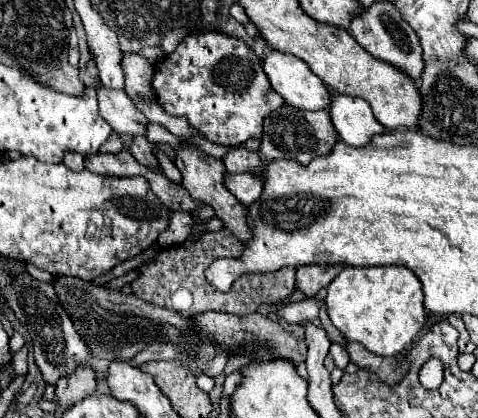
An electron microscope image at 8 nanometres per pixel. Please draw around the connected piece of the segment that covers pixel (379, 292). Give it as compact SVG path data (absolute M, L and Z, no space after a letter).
M345 267L329 283L325 303L331 323L347 341L359 341L367 351L383 357L405 351L425 323L423 289L407 267Z

